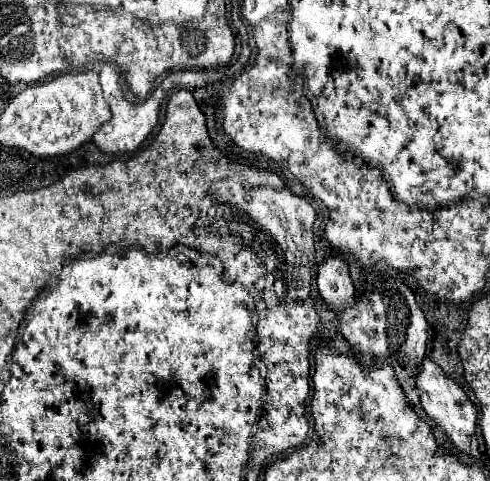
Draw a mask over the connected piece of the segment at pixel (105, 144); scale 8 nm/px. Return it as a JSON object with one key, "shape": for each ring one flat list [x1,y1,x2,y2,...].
{"shape":[[104,63,100,69,100,85,102,85,104,97,110,105,112,117,108,123,104,123,104,127,100,127,100,131,96,131,96,135,92,135,94,145,104,153,132,153,132,151,136,151,146,141,146,137,152,133,152,129,156,127,158,113,160,113,160,101,166,95,166,89,158,87,146,99,132,101,130,97,126,97,126,93,122,93,120,83,122,83,122,75,118,71,114,71,110,63]]}

